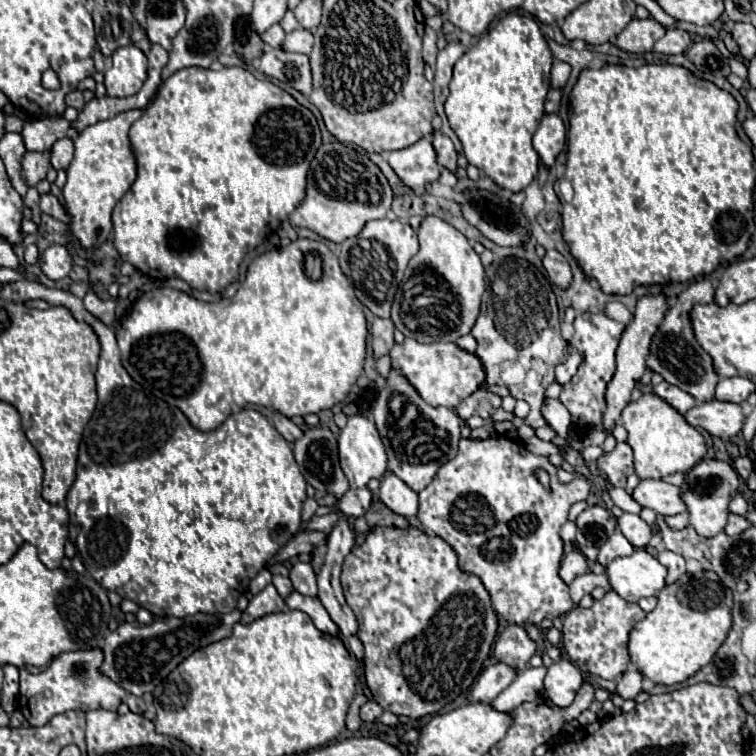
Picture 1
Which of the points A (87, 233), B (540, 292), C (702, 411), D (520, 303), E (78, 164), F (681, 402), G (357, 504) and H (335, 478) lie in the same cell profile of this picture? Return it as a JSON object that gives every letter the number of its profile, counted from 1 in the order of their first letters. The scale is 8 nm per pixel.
{"A":1,"B":2,"C":3,"D":2,"E":1,"F":4,"G":5,"H":6}

